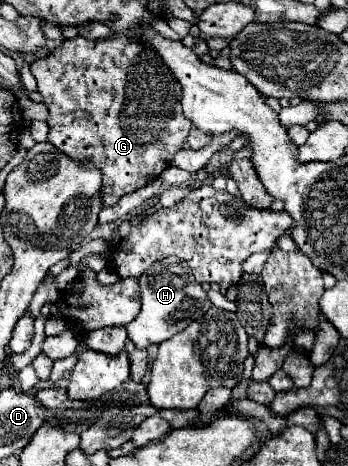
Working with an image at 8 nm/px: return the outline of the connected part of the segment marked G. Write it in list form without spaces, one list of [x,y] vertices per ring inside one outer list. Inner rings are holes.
[[[111,32],[109,38],[87,40],[77,36],[63,40],[51,56],[31,62],[31,74],[37,80],[37,90],[49,110],[49,142],[67,156],[89,162],[103,172],[103,204],[113,206],[123,194],[143,188],[147,182],[171,164],[173,156],[183,148],[191,120],[181,110],[181,84],[161,60],[161,56],[147,44],[141,44],[135,32]]]

